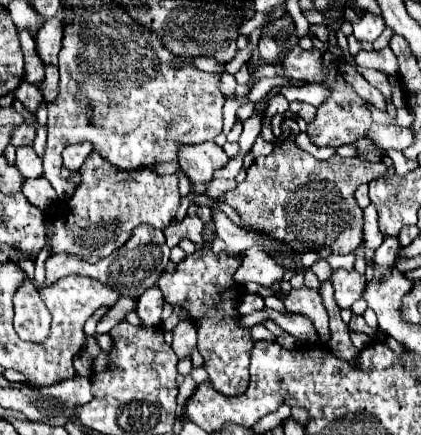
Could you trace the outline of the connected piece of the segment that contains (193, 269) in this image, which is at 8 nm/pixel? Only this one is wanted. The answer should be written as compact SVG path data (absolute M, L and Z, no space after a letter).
M207 223L203 229L203 249L195 251L195 255L187 257L177 265L175 273L163 273L157 281L157 287L163 291L167 303L183 307L189 311L191 321L197 325L201 355L205 359L205 369L209 373L209 381L223 395L241 395L243 387L249 385L249 355L253 341L249 339L249 329L243 329L237 319L237 299L239 285L233 281L233 273L239 267L243 255L231 257L225 251L213 255L207 243L215 237L213 223Z

